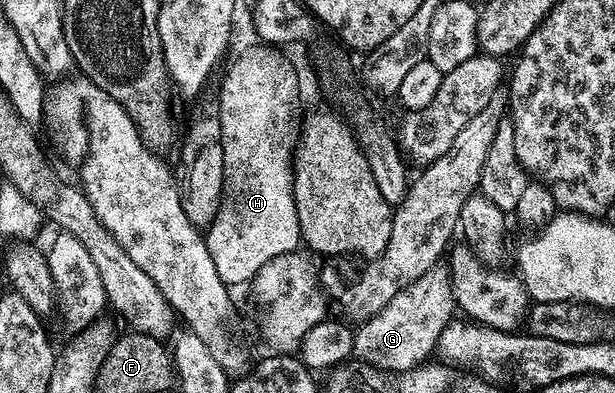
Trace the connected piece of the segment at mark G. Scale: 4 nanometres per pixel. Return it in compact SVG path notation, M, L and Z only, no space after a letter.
M440 262L425 270L408 288L401 289L378 314L354 329L354 355L372 369L384 368L390 374L416 368L430 357L427 356L430 352L436 351L445 326L451 323L456 312L448 265Z

